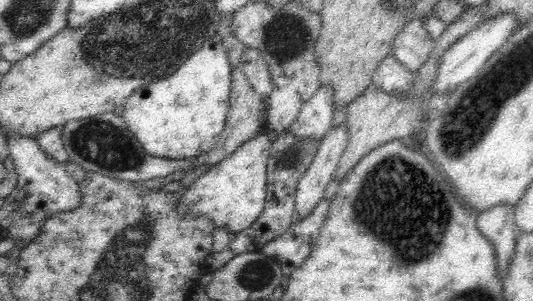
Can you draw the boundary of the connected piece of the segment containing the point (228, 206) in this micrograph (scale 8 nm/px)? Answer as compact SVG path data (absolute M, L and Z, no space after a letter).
M263 127L255 137L244 141L231 155L200 175L188 190L181 191L179 210L203 215L215 227L225 228L231 236L251 227L263 213L267 201L266 169L271 146L270 130Z

